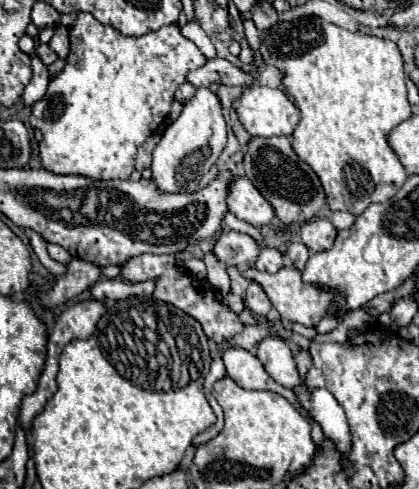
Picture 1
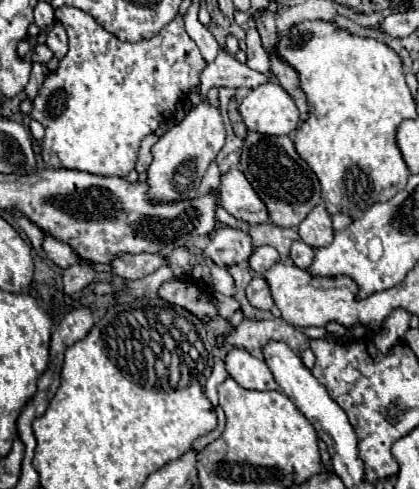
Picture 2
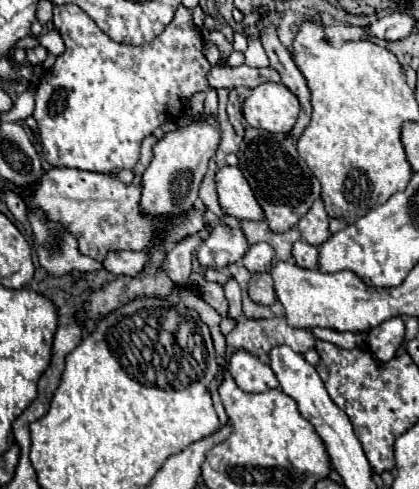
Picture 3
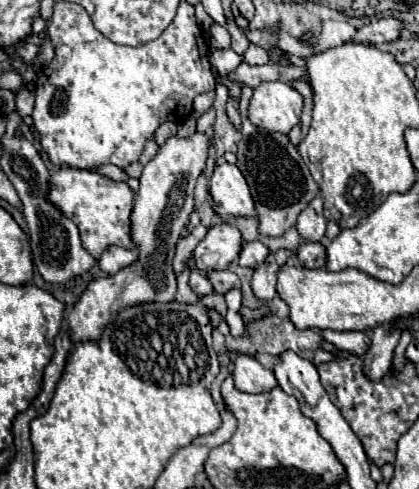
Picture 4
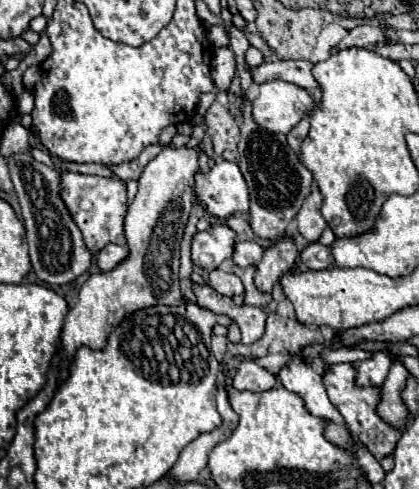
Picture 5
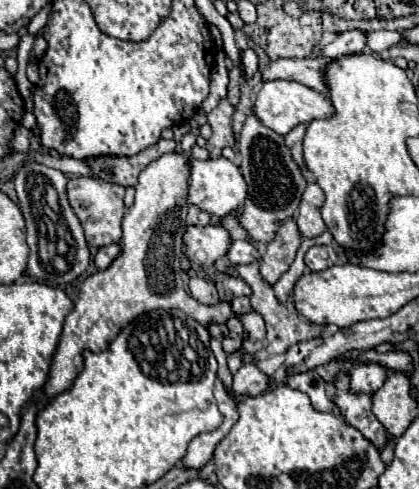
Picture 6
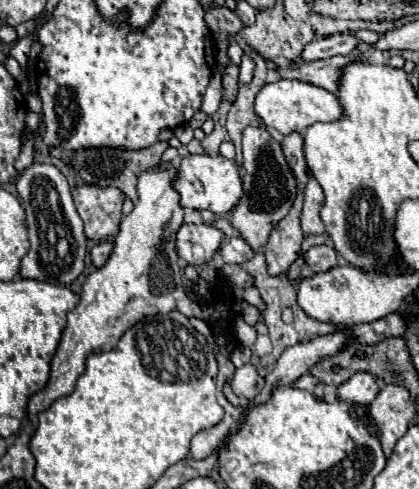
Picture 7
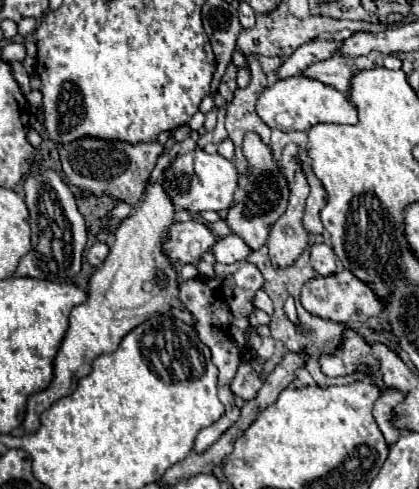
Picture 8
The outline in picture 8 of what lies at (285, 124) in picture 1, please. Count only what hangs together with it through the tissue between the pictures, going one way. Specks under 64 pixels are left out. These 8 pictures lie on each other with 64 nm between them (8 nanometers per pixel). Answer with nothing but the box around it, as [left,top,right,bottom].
[256,76,356,132]

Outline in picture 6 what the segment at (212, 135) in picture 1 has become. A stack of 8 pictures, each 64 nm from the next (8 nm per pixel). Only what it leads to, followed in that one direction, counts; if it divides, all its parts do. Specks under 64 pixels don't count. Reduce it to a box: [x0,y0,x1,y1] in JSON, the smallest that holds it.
[42,152,232,404]

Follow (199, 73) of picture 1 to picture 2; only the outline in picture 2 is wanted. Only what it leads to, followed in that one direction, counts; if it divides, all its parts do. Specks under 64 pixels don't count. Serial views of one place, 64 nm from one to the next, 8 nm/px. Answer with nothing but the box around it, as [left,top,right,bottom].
[189,50,268,105]

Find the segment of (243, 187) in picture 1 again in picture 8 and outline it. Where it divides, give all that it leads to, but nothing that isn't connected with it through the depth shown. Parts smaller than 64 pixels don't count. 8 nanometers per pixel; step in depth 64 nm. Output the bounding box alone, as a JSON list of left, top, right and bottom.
[164,148,238,212]

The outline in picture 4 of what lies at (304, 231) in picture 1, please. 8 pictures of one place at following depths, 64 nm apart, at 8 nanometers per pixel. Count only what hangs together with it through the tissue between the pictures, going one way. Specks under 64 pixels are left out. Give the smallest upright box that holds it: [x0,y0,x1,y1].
[296,196,326,242]

